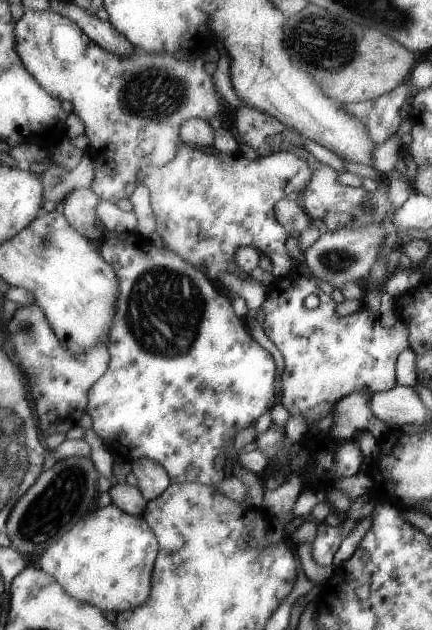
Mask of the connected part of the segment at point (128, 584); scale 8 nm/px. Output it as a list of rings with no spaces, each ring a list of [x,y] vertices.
[[[111,503],[103,508],[96,507],[87,513],[61,540],[45,550],[39,558],[39,568],[49,573],[73,598],[98,606],[101,610],[131,610],[149,598],[153,562],[159,554],[158,536],[143,515],[132,515]]]

